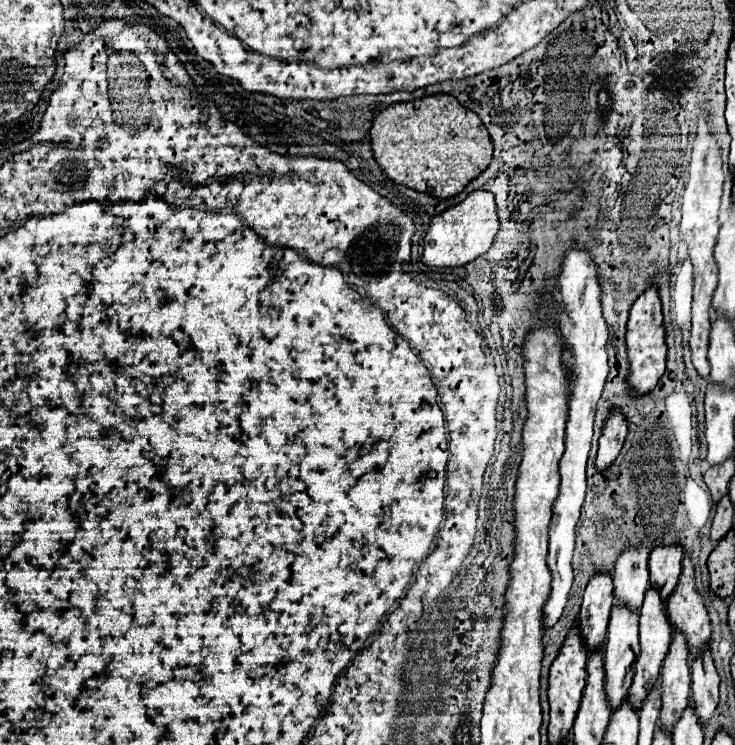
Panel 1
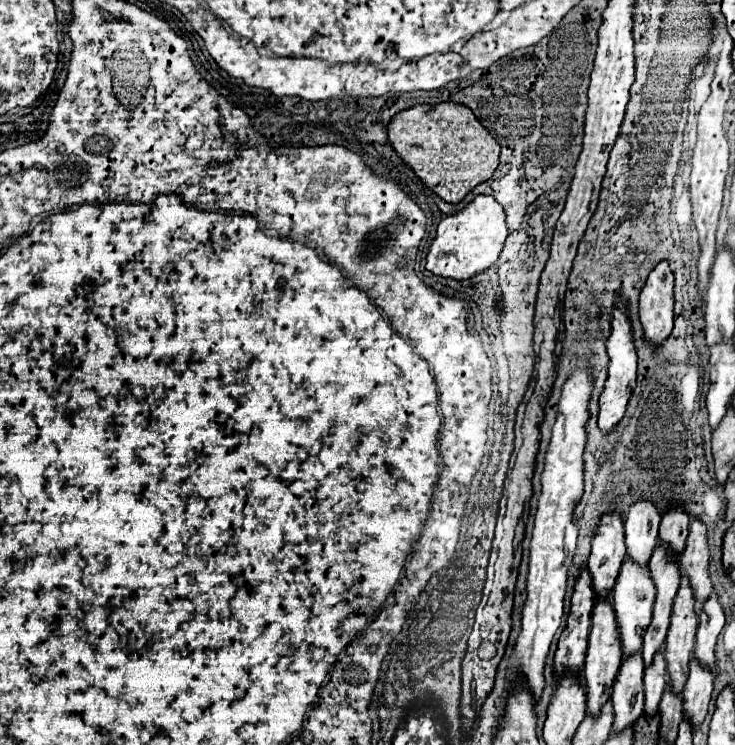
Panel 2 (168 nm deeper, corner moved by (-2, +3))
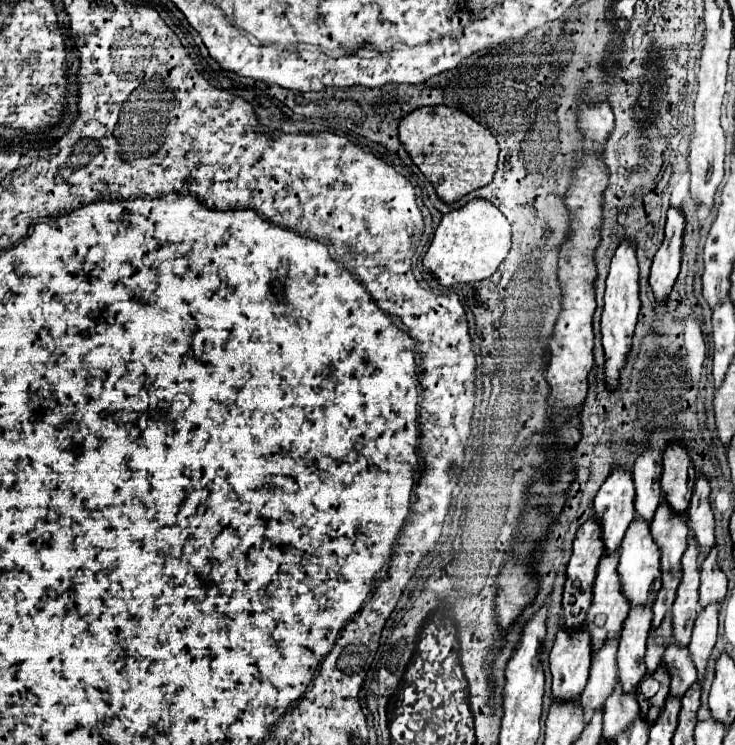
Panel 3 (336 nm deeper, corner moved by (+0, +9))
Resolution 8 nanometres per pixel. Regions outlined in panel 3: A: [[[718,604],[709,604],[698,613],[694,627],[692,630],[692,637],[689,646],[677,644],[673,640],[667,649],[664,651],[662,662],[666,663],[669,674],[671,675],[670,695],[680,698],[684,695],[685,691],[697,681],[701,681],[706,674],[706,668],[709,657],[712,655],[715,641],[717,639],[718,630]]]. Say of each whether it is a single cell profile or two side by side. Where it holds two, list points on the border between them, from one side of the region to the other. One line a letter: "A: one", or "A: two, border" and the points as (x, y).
A: two, border (688, 646), (689, 654), (697, 671), (698, 680)

